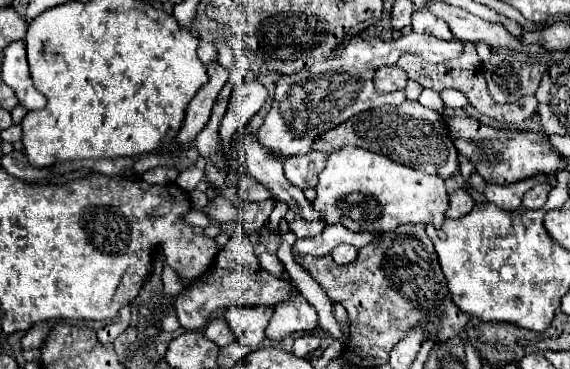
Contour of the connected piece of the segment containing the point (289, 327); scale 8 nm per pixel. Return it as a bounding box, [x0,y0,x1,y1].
[266,272,318,340]

